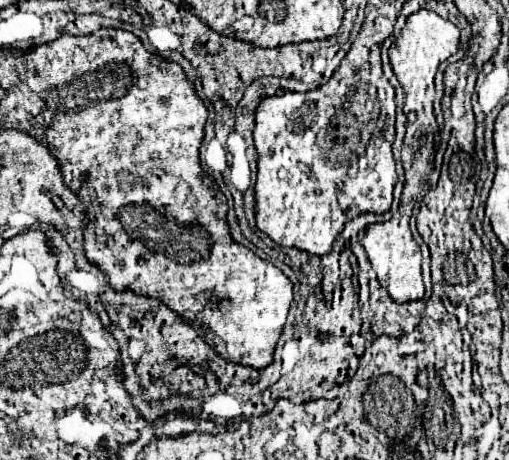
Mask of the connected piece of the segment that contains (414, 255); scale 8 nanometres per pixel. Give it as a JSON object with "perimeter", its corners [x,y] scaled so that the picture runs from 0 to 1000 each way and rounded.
{"perimeter":[[[802,380],[794,415],[790,415],[790,437],[786,437],[786,459],[754,485],[731,485],[719,493],[707,528],[719,541],[719,554],[731,572],[731,585],[743,598],[743,611],[750,624],[762,628],[766,646],[778,659],[794,659],[794,654],[817,654],[833,646],[833,620],[829,620],[829,593],[825,593],[825,572],[829,572],[829,554],[825,554],[825,537],[813,524],[802,480],[809,467],[809,454],[817,446],[817,424],[825,424],[837,402],[841,402],[841,385],[845,380]]]}

